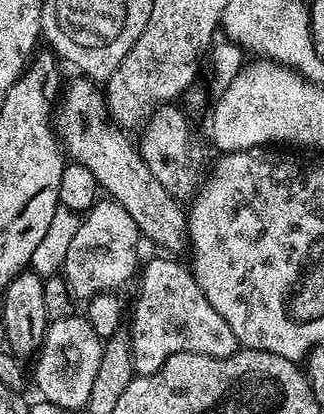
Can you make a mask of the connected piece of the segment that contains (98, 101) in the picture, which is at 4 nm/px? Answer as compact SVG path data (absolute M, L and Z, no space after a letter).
M79 80L83 82L75 82L67 90L67 114L56 113L53 118L53 130L57 135L58 141L61 143L62 149L69 155L70 161L85 164L85 168L89 168L89 172L93 172L93 176L97 176L100 187L104 191L107 190L112 199L121 204L121 208L125 208L125 212L129 212L129 216L133 216L133 220L137 224L140 235L144 239L147 238L151 242L156 242L159 246L164 246L164 251L179 252L179 250L188 245L187 241L187 210L179 207L179 198L172 196L169 191L161 184L161 180L157 180L157 176L153 176L153 172L149 172L149 168L145 164L145 160L139 155L136 143L126 138L124 131L120 127L114 125L107 112L107 103L104 95L95 91L96 83L91 80Z

